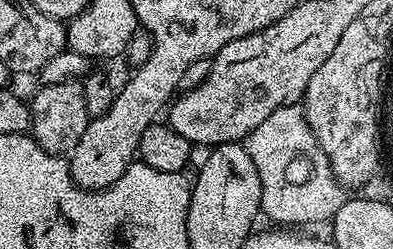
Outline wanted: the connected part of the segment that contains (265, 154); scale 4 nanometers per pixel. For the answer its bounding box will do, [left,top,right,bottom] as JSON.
[243,104,345,224]

